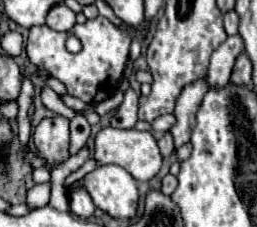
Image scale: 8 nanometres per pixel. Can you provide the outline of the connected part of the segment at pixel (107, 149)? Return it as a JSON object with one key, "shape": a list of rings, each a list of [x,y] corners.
{"shape":[[[101,128],[95,136],[95,156],[97,166],[103,164],[117,164],[125,168],[137,182],[151,180],[161,170],[161,152],[157,146],[157,140],[151,136],[151,132],[139,132],[135,128],[131,130],[117,130],[117,128]]]}

